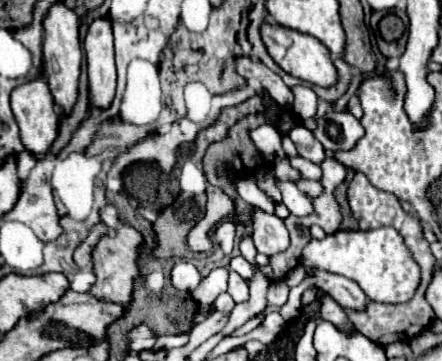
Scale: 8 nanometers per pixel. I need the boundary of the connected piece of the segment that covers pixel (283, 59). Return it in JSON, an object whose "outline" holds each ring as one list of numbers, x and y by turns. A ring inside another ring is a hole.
{"outline":[[264,23,264,27,260,31,262,31,262,39,268,47,268,53,286,73,290,73,302,81,308,81,312,85,320,85,320,87,334,87,338,83,338,71,330,59,330,51,316,37,304,35,304,33,298,33,292,29,284,29,284,27,272,27,268,23]]}

